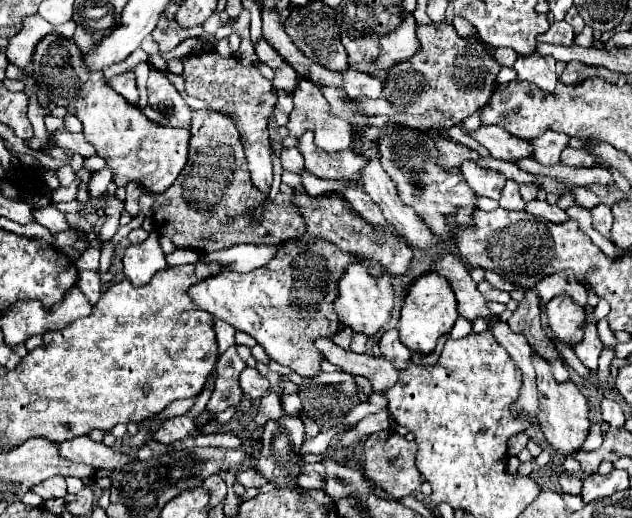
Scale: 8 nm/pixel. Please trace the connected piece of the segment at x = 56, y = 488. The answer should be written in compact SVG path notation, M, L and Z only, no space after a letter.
M54 475L38 485L32 487L34 493L38 493L42 499L54 499L54 497L64 497L66 495L66 481L62 475Z

